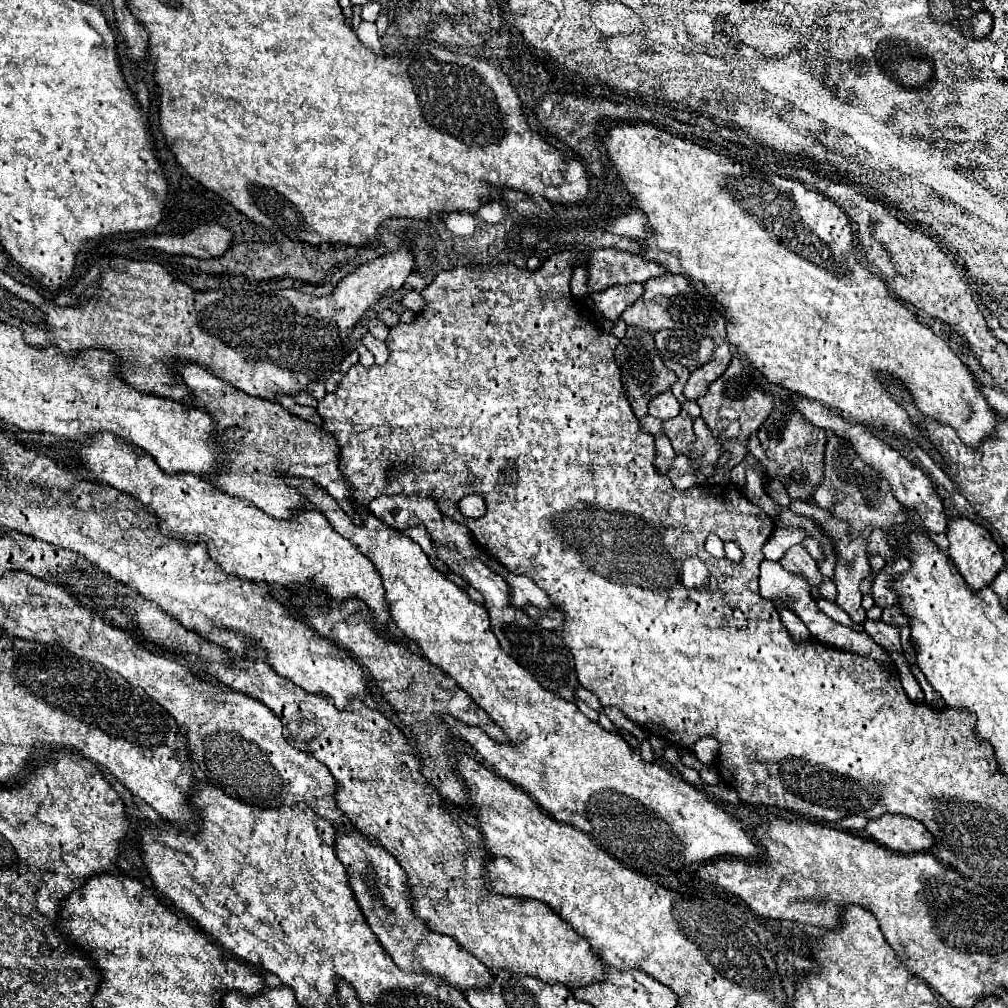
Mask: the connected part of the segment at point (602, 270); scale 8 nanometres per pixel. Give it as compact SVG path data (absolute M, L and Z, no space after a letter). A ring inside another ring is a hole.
M598 249L590 253L588 273L590 273L588 287L592 291L604 291L620 283L632 283L632 281L644 283L652 277L664 275L666 269L654 261L648 261L628 251Z

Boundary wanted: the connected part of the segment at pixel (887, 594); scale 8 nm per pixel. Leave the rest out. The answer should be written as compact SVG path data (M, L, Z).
M883 568L875 577L874 585L872 585L872 597L876 601L876 605L884 607L892 607L898 603L898 593L894 589L890 589L892 575L888 568Z

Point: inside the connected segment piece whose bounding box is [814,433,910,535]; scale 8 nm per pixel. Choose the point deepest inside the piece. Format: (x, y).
(851, 489)

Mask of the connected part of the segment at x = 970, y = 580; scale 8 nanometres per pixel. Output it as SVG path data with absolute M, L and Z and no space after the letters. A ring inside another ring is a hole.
M958 517L948 525L946 537L950 541L948 555L950 555L952 563L958 567L960 575L964 577L964 581L968 583L968 587L972 591L980 591L980 589L988 587L992 583L992 579L1004 569L1002 551L1000 551L998 543L992 539L992 535L982 525L972 523L970 519L960 519Z

